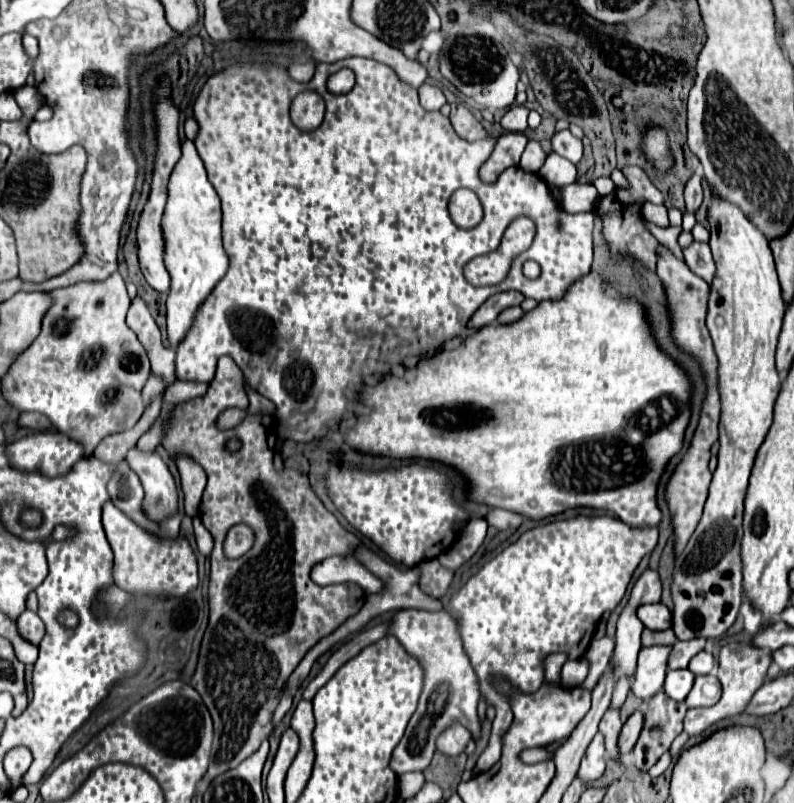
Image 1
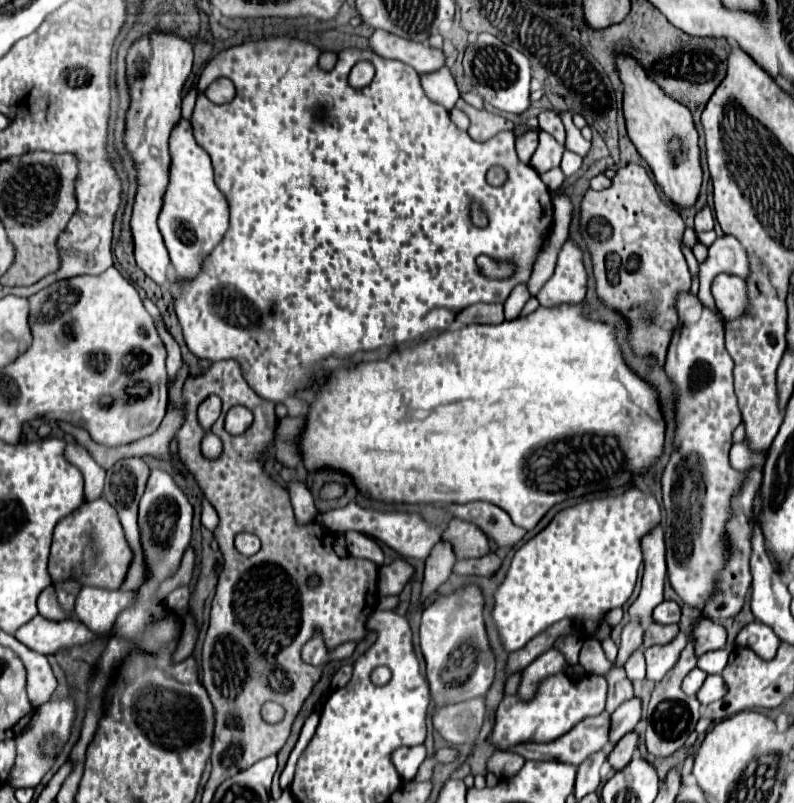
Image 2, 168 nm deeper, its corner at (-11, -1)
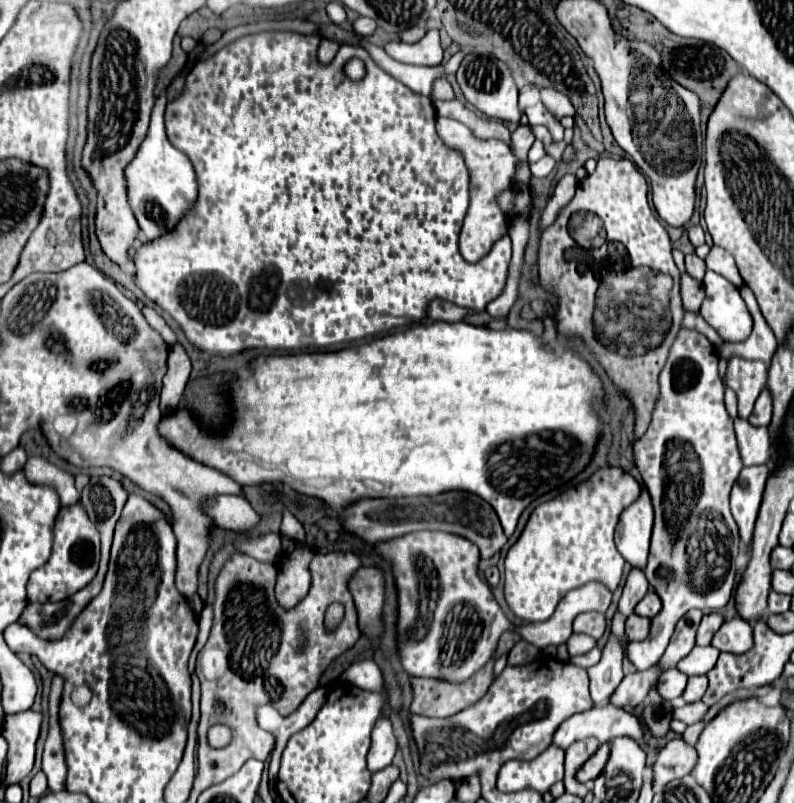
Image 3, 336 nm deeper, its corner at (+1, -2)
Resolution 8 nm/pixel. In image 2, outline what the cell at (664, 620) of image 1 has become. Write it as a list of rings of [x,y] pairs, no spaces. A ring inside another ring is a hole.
[[[664,600],[654,608],[654,620],[658,624],[678,624],[680,622],[680,606],[672,600]]]

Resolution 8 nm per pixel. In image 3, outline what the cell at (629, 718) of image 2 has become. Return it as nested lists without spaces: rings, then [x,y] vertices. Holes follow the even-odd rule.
[[[658,665],[654,669],[646,669],[646,671],[636,671],[630,673],[622,679],[622,683],[618,685],[618,689],[612,693],[610,703],[616,707],[636,707],[638,703],[642,703],[646,699],[646,693],[650,691],[650,685],[654,685],[654,681],[658,681]]]

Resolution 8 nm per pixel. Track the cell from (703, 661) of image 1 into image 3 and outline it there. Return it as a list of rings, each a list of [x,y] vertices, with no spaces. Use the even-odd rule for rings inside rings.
[[[712,645],[708,647],[694,647],[686,659],[682,659],[676,667],[684,673],[684,675],[706,675],[714,665],[716,665],[716,659],[718,659],[720,651],[714,649]]]

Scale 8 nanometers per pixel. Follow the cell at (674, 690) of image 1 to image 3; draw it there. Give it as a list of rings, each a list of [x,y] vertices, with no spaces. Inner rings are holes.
[[[676,667],[666,669],[666,673],[662,673],[658,679],[658,693],[662,693],[662,697],[666,697],[666,701],[674,701],[684,693],[686,679],[688,677],[684,673],[680,673]]]

